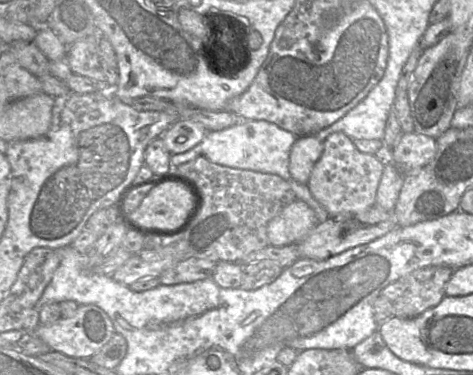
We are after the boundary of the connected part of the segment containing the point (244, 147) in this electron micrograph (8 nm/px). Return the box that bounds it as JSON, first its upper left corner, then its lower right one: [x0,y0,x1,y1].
[171,120,329,223]

